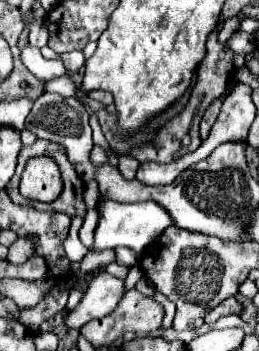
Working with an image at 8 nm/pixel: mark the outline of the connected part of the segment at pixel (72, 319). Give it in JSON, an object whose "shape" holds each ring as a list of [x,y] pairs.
{"shape":[[[101,273],[89,285],[83,301],[71,313],[67,313],[67,327],[79,329],[91,319],[109,315],[117,307],[123,295],[125,295],[125,281],[119,277]]]}

